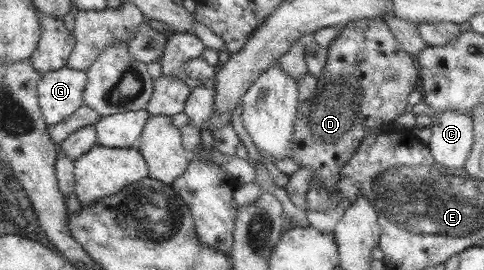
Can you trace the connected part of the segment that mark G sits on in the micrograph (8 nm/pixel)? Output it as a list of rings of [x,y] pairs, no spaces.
[[[69,66],[43,74],[37,83],[36,94],[47,126],[64,121],[80,108],[86,82],[84,71]]]

